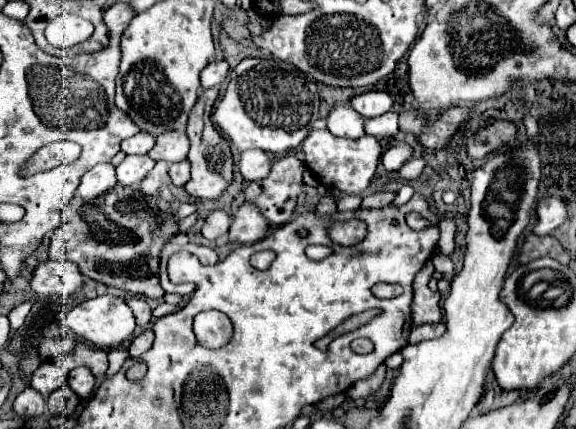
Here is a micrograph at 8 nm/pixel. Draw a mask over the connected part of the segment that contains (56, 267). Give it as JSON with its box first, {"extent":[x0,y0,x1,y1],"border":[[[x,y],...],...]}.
{"extent":[32,259,82,297],"border":[[[46,259],[38,265],[32,279],[32,289],[38,295],[70,297],[82,289],[82,275],[70,261]]]}

